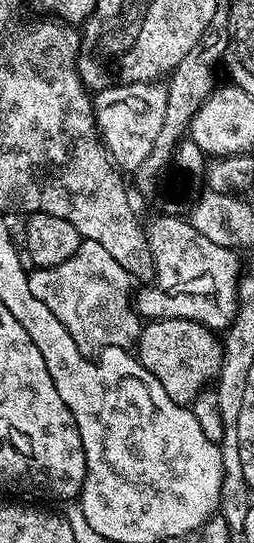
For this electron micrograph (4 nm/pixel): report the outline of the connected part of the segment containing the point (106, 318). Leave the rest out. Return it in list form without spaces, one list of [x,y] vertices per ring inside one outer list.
[[[81,239],[74,258],[66,258],[57,268],[33,267],[29,271],[30,294],[46,302],[50,314],[54,314],[85,349],[110,346],[131,349],[140,338],[142,320],[134,307],[132,276],[127,270],[105,247],[98,246],[98,242]]]

